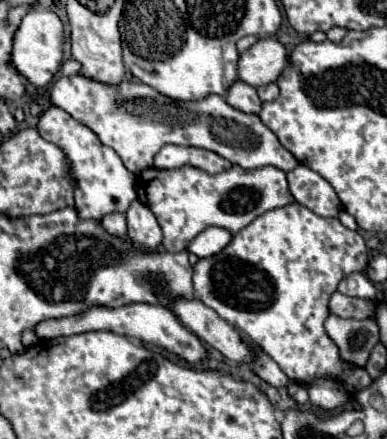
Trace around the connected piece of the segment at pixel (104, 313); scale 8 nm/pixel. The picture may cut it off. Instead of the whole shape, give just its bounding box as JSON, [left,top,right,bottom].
[34,303,208,363]

